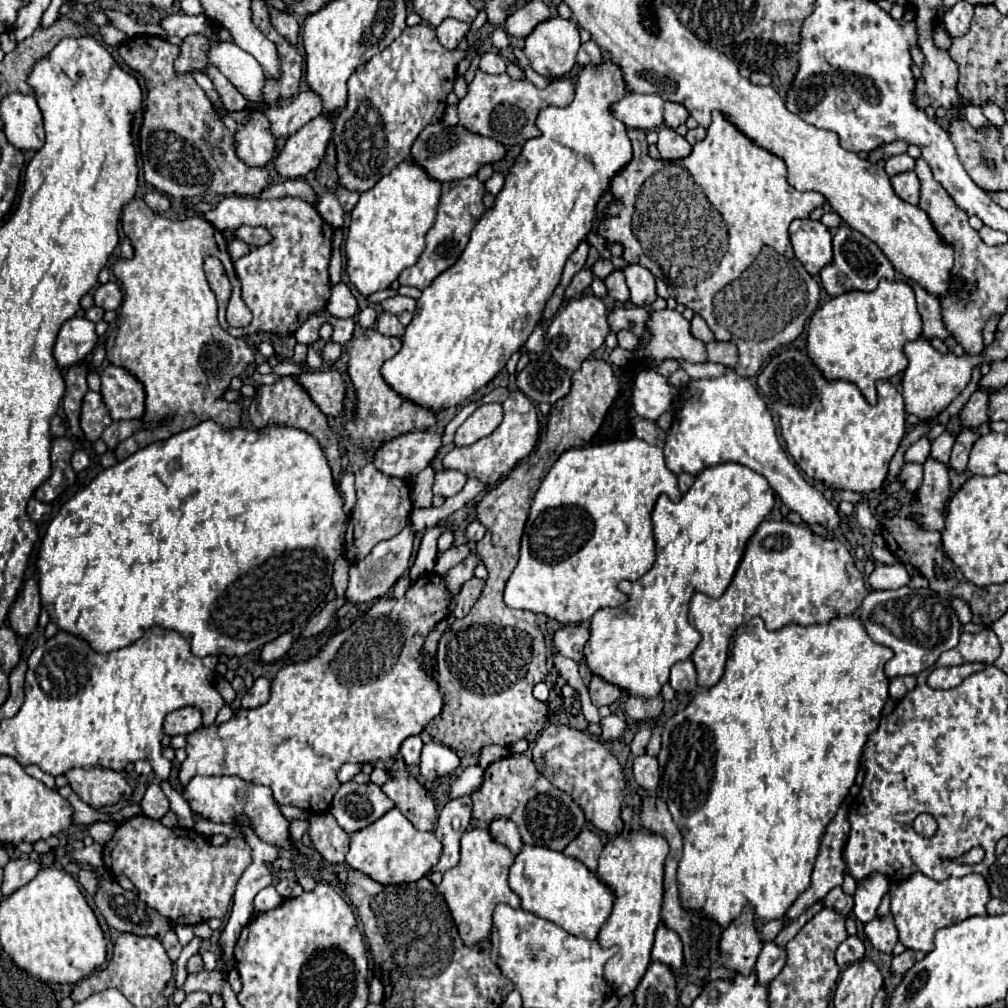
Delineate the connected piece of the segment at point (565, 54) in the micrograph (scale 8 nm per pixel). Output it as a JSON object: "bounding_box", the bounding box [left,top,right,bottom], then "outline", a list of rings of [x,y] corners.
{"bounding_box":[524,14,580,80],"outline":[[[552,14],[548,20],[540,22],[524,40],[524,54],[530,60],[530,66],[544,78],[554,80],[566,76],[572,66],[576,64],[576,54],[580,48],[580,30],[574,20],[560,18],[558,14]]]}

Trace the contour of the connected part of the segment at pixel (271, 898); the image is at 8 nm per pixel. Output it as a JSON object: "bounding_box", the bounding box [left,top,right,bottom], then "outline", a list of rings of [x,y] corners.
{"bounding_box":[254,886,284,914],"outline":[[[266,886],[254,898],[254,914],[262,914],[262,912],[268,912],[268,910],[274,910],[282,902],[284,902],[284,898],[278,894],[278,890],[274,886]]]}

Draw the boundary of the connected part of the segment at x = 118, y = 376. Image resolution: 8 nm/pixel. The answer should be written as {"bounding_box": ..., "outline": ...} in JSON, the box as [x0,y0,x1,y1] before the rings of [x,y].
{"bounding_box":[100,364,144,420],"outline":[[[110,364],[100,378],[100,394],[112,420],[138,420],[144,414],[144,386],[128,370]]]}

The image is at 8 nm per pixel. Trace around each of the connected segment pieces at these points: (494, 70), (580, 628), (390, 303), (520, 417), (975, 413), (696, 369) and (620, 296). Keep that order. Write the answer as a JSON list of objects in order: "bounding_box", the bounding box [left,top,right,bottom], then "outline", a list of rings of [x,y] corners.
[{"bounding_box":[480,54,507,74],"outline":[[[482,54],[482,60],[480,60],[480,70],[486,72],[486,74],[504,74],[507,63],[500,54]]]},{"bounding_box":[554,624,590,662],"outline":[[[586,624],[562,626],[560,630],[554,632],[554,646],[562,656],[580,662],[584,658],[582,650],[584,650],[584,644],[588,642],[588,636],[590,632]]]},{"bounding_box":[382,294,416,316],"outline":[[[396,294],[394,298],[384,300],[384,302],[382,302],[382,308],[384,308],[386,312],[390,312],[390,314],[400,316],[400,314],[402,314],[402,312],[406,312],[406,310],[414,312],[414,310],[416,310],[416,300],[414,300],[414,298],[406,298],[406,296]]]},{"bounding_box":[442,390,538,486],"outline":[[[520,390],[512,392],[510,398],[504,402],[504,420],[500,426],[484,436],[480,442],[474,442],[470,446],[454,446],[444,458],[442,466],[444,468],[454,468],[466,474],[468,478],[476,478],[488,486],[498,484],[514,466],[518,466],[522,460],[530,456],[538,442],[538,412],[536,406],[526,398]]]},{"bounding_box":[960,390,988,428],"outline":[[[976,390],[960,410],[960,424],[964,428],[978,428],[984,422],[988,422],[988,392]]]},{"bounding_box":[680,362,726,378],"outline":[[[680,362],[680,368],[690,374],[690,378],[712,378],[712,376],[722,376],[726,372],[724,364],[690,364],[690,362]]]},{"bounding_box":[604,270,630,302],"outline":[[[614,270],[604,282],[606,282],[608,294],[610,294],[614,300],[618,300],[618,302],[628,302],[628,300],[630,300],[630,292],[628,292],[624,274],[622,274],[620,270]]]}]

